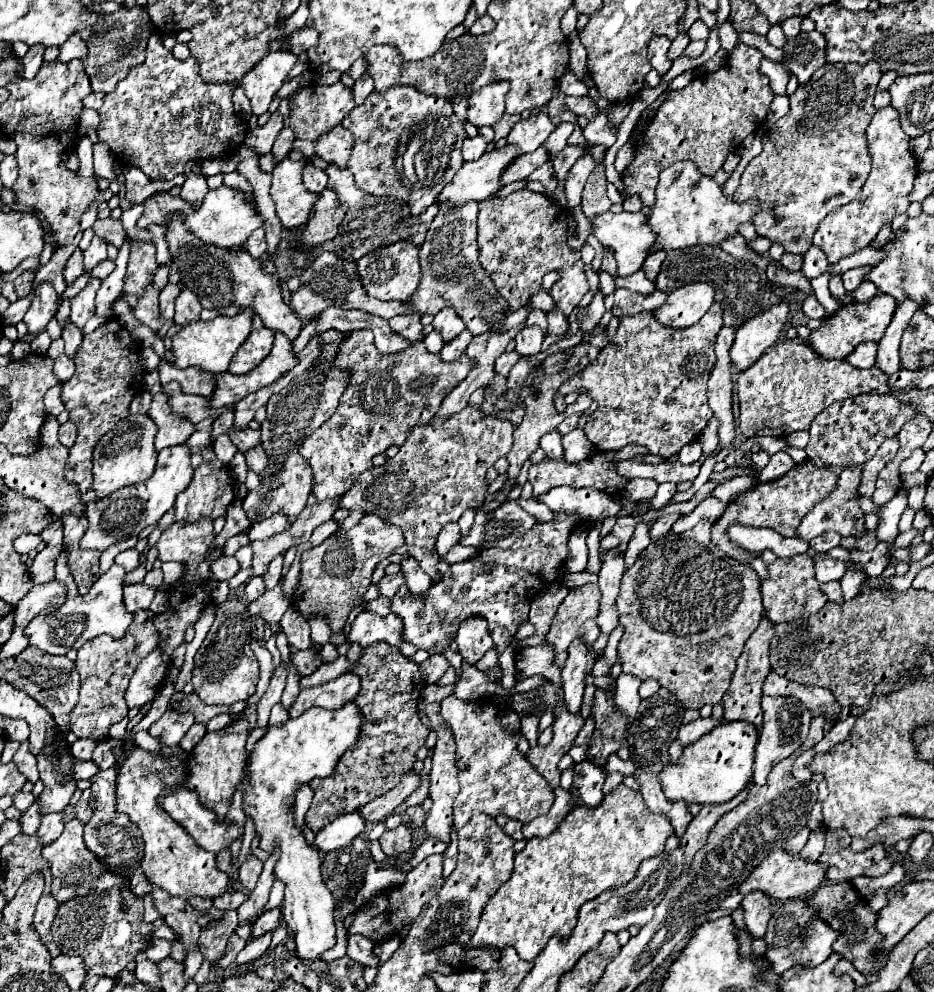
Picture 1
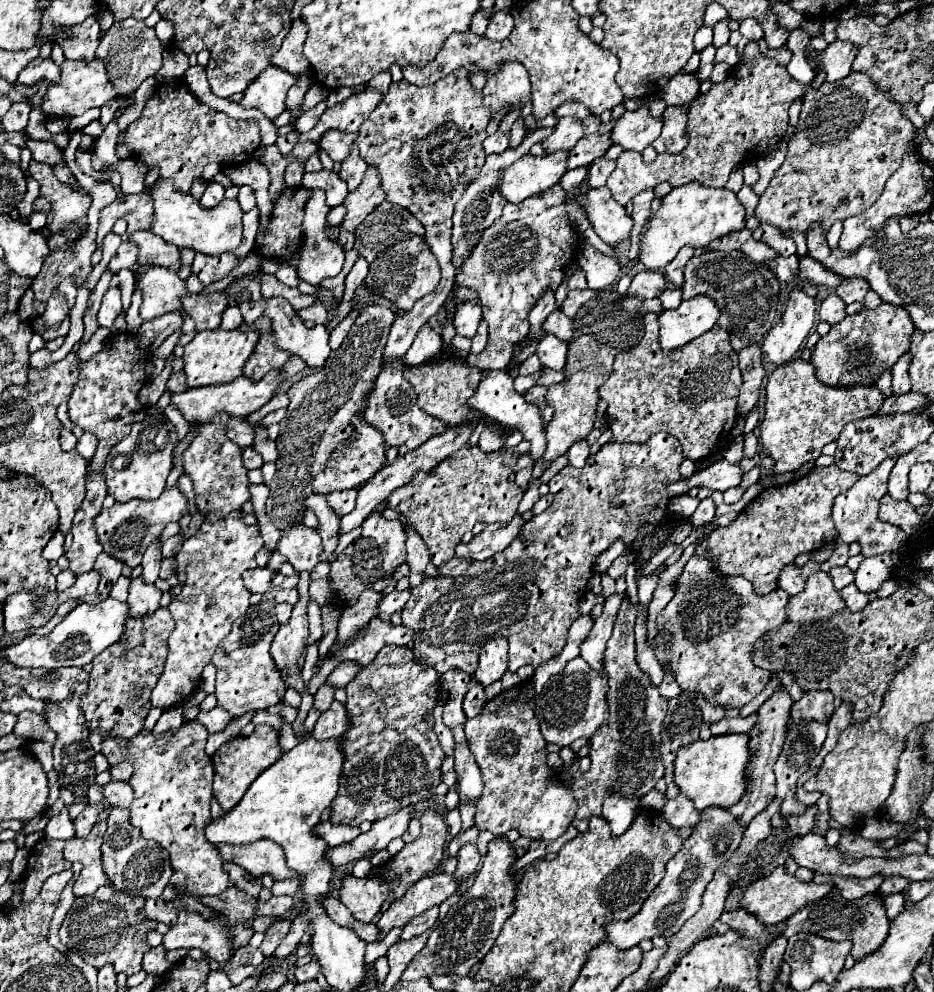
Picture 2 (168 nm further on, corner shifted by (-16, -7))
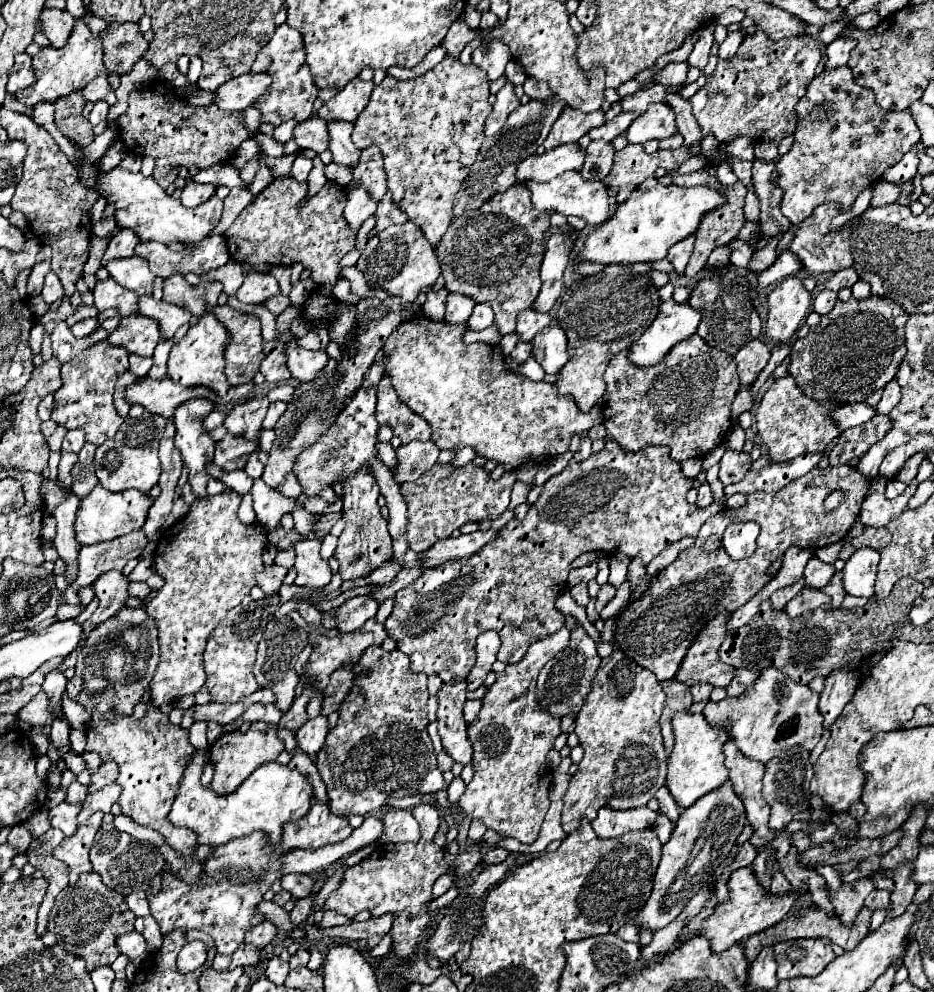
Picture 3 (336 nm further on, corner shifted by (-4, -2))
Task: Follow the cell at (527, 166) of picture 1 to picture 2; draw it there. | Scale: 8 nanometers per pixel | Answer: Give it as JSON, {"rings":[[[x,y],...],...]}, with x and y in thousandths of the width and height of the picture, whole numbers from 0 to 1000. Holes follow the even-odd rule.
{"rings":[[[634,134],[634,136],[621,140],[617,144],[617,148],[610,152],[608,170],[632,166],[636,160],[645,158],[655,146],[657,146],[657,142],[653,140],[653,134]]]}

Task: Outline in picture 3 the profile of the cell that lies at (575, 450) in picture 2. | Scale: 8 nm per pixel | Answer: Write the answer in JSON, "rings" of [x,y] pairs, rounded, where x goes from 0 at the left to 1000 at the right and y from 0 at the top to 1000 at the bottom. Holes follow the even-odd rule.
{"rings":[[[623,440],[621,442],[621,450],[619,450],[619,454],[615,456],[615,466],[623,466],[623,464],[627,464],[632,458],[634,458],[634,454],[632,454],[632,448],[634,448],[634,444],[632,442],[627,442],[627,440]]]}

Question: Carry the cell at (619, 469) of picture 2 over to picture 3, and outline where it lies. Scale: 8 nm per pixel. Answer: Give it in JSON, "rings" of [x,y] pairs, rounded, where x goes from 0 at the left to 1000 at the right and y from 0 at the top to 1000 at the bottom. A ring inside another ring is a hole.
{"rings":[[[653,444],[645,452],[645,456],[632,458],[632,462],[627,462],[625,466],[612,464],[602,476],[591,480],[580,490],[580,498],[567,512],[563,522],[548,522],[533,536],[533,542],[518,550],[518,554],[510,556],[505,563],[484,565],[473,573],[456,574],[439,591],[430,593],[422,601],[422,615],[415,621],[411,633],[418,643],[424,645],[426,653],[439,663],[441,677],[469,679],[478,690],[493,688],[501,681],[510,665],[507,645],[520,635],[531,635],[535,639],[535,667],[550,669],[561,663],[567,649],[593,639],[604,631],[606,621],[595,615],[595,603],[604,593],[597,591],[608,587],[610,567],[617,565],[623,556],[647,554],[649,558],[660,558],[664,552],[664,558],[672,560],[675,565],[683,563],[690,571],[694,571],[696,565],[702,563],[717,546],[728,544],[730,540],[745,540],[749,530],[775,512],[775,504],[779,500],[788,496],[803,498],[809,494],[831,496],[844,486],[865,478],[876,468],[878,460],[880,458],[857,458],[857,462],[850,462],[848,466],[824,468],[809,476],[803,474],[797,484],[775,492],[777,500],[771,506],[762,506],[760,512],[752,514],[745,508],[734,506],[734,496],[741,492],[741,484],[730,480],[728,468],[717,462],[717,454],[713,450],[694,450],[677,458],[672,454],[666,454],[662,446]]]}

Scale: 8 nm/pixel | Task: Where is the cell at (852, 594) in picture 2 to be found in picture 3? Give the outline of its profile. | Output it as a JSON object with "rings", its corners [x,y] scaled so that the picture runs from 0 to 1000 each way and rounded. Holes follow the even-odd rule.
{"rings":[[[895,577],[893,583],[887,587],[887,591],[882,591],[880,595],[891,603],[889,609],[891,609],[893,613],[899,613],[901,607],[904,607],[904,603],[906,603],[906,595],[904,595],[904,591],[901,591],[901,577]]]}

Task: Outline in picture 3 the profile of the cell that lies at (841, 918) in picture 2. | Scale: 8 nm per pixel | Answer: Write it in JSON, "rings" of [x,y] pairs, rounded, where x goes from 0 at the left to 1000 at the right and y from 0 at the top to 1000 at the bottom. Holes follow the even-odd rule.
{"rings":[[[867,911],[867,913],[857,913],[857,915],[850,915],[846,921],[842,921],[831,933],[824,933],[822,938],[814,940],[814,942],[805,942],[801,948],[799,948],[799,966],[801,970],[805,970],[809,966],[809,962],[814,960],[814,956],[818,954],[829,954],[833,950],[839,950],[839,948],[848,948],[848,946],[889,946],[893,952],[901,954],[904,958],[912,958],[916,956],[916,952],[929,942],[931,938],[931,923],[934,923],[934,917],[929,915],[923,915],[921,921],[916,923],[916,929],[912,933],[904,933],[904,929],[899,929],[897,923],[887,923],[880,915],[876,915],[874,911]]]}

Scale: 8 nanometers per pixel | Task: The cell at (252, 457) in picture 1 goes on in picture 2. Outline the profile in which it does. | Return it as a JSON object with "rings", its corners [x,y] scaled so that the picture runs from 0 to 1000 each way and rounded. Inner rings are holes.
{"rings":[[[274,426],[274,428],[272,428],[272,434],[274,434],[274,443],[272,443],[272,449],[270,449],[270,451],[283,461],[285,467],[296,465],[296,461],[298,461],[298,457],[296,457],[296,449],[293,449],[293,445],[287,443],[285,430],[283,430],[281,426]]]}

